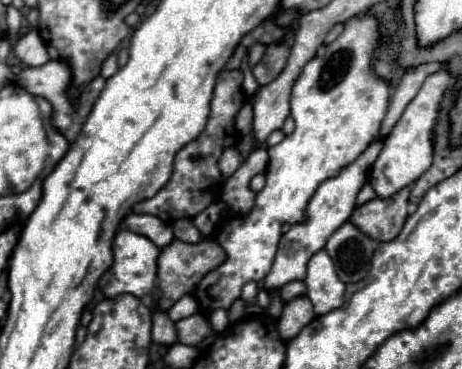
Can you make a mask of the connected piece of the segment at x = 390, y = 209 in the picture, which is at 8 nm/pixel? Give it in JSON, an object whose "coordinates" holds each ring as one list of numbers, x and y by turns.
{"coordinates":[[413,186,399,190,389,198,375,198,353,210,351,222,375,240,393,240,407,220,407,204]]}

